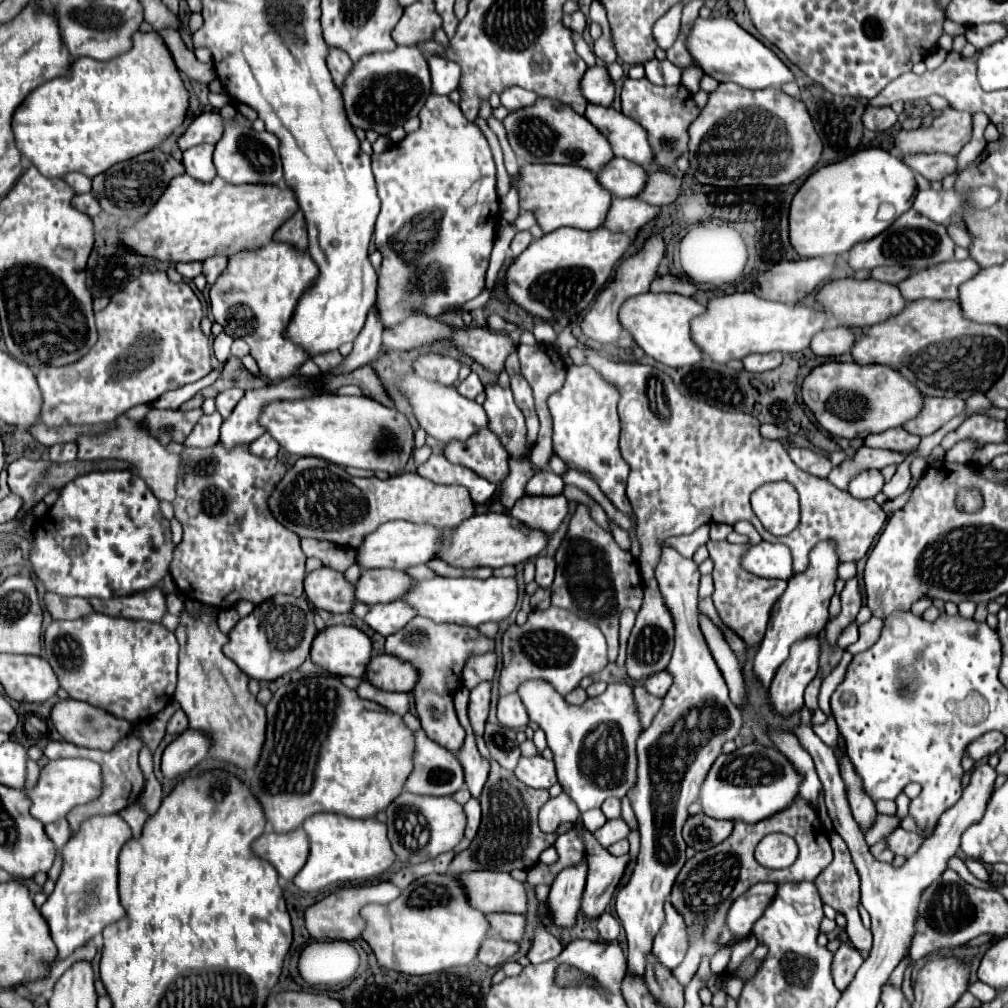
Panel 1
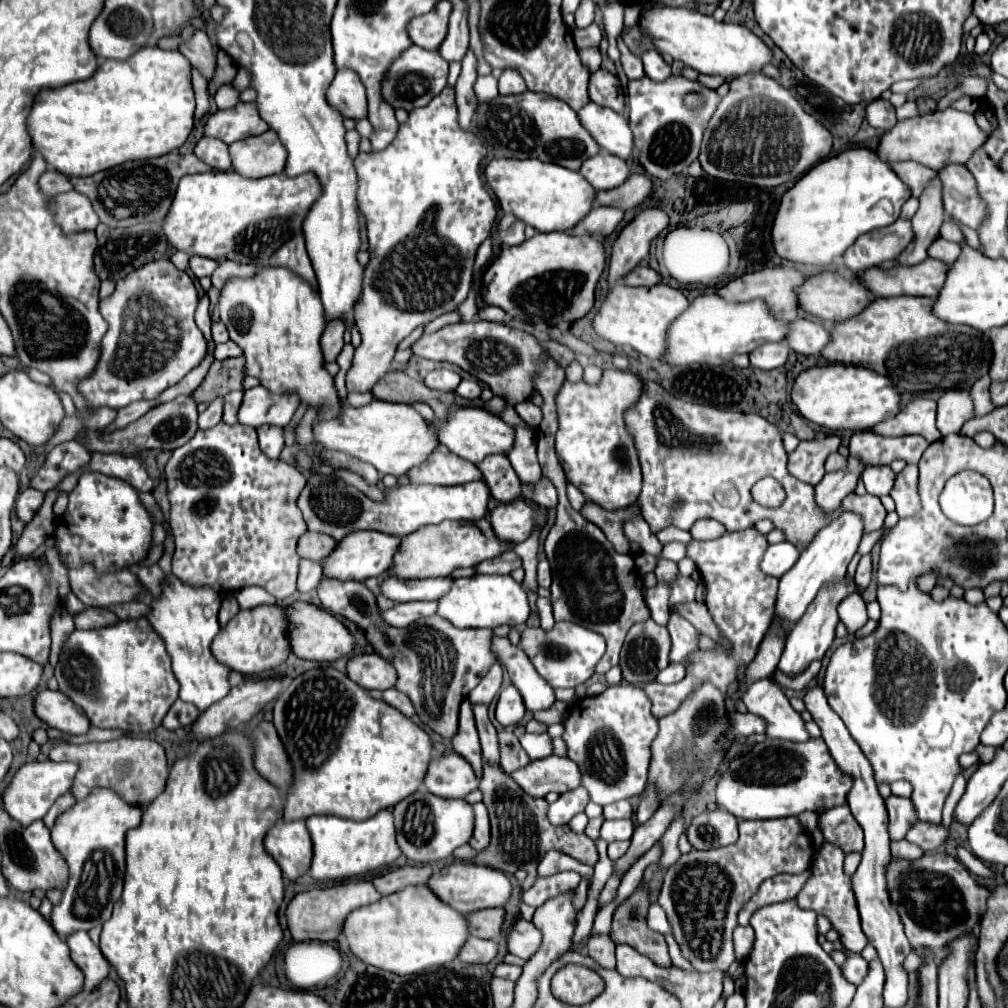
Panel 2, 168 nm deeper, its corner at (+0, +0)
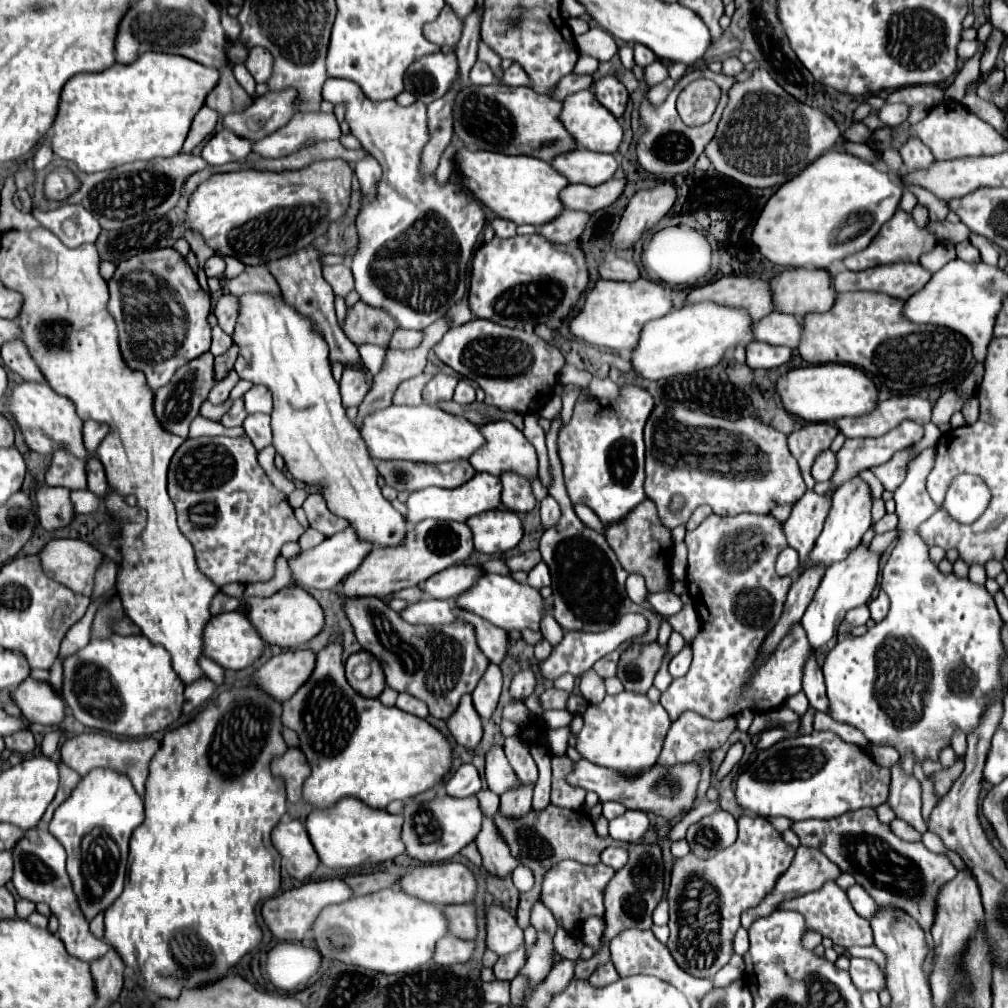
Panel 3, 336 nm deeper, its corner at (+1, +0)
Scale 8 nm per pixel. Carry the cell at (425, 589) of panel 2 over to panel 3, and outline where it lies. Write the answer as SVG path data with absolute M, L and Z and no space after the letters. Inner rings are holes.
M455 564L451 568L441 570L439 574L431 576L429 580L425 580L423 590L431 598L451 600L451 598L467 592L469 588L473 588L475 582L483 574L485 572L483 572L481 566L475 566L475 564Z

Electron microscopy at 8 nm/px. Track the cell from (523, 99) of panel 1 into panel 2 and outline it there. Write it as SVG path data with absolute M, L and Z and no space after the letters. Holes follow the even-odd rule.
M504 70L498 80L498 90L502 96L510 96L510 94L526 92L526 86L524 86L524 80L514 70Z

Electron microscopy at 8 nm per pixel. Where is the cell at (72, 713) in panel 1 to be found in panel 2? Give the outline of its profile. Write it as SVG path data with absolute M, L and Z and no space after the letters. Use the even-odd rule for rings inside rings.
M58 690L40 692L36 696L34 710L36 710L36 716L44 720L50 728L56 728L64 734L82 736L82 734L88 734L90 730L90 720L84 714L84 710L80 710L80 706L70 702L70 698Z

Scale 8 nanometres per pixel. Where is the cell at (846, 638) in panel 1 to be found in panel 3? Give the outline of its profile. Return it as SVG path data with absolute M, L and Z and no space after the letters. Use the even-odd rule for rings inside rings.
M867 606L853 608L853 610L849 610L849 612L847 612L845 620L841 622L841 626L839 626L839 634L847 636L847 634L851 632L851 628L861 626L861 624L865 624L867 620L869 620L869 608L867 608Z

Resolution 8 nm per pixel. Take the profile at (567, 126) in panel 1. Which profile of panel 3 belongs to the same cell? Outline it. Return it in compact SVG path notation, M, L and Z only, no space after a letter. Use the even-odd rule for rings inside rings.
M465 84L453 102L453 132L469 150L491 150L501 154L523 154L545 162L571 152L575 140L559 122L561 102L535 92L531 86L505 86Z

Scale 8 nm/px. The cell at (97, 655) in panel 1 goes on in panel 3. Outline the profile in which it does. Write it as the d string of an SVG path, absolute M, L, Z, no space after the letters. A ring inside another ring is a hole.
M113 636L109 640L89 642L85 648L63 662L63 670L63 698L75 720L89 728L127 738L139 738L167 730L181 716L185 684L173 670L167 650L163 646L151 644L145 636Z

